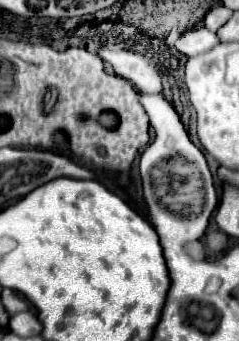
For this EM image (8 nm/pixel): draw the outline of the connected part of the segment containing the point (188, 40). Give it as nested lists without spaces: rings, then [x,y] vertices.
[[[197,27],[197,29],[191,29],[191,31],[185,31],[177,41],[175,41],[175,47],[179,53],[187,55],[187,57],[193,57],[197,53],[205,53],[209,49],[213,49],[215,45],[219,43],[217,35],[205,27]]]

